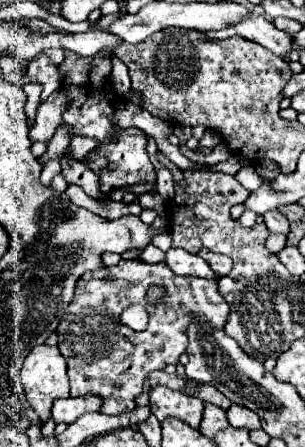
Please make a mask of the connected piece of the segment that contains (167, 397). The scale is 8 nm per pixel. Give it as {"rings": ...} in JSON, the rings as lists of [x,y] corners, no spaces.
{"rings":[[[167,387],[149,389],[149,407],[159,421],[167,417],[177,417],[197,429],[203,419],[203,405],[205,403],[201,399],[189,397],[183,391],[173,391]]]}

